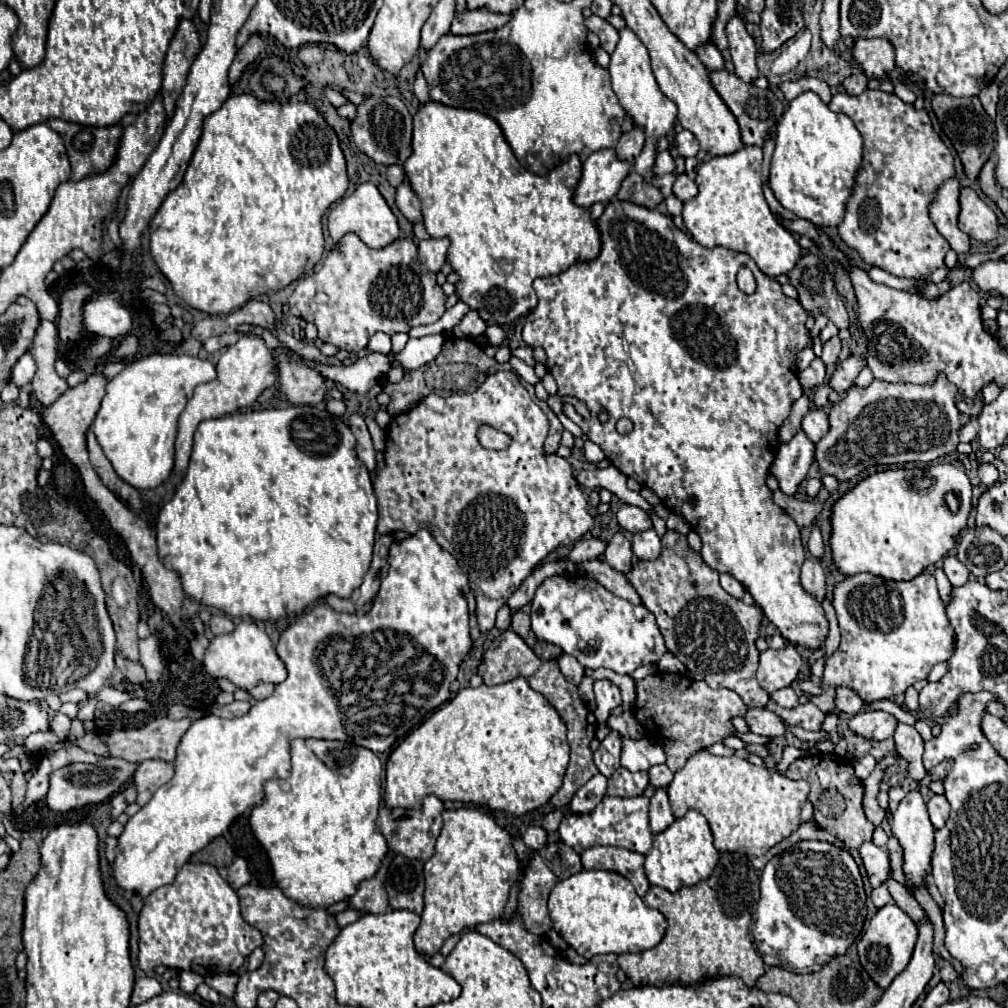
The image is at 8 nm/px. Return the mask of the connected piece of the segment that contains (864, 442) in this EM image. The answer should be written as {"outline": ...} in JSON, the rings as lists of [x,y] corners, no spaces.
{"outline":[[[939,373],[933,383],[887,383],[873,379],[869,387],[849,389],[847,395],[831,407],[829,433],[817,443],[815,461],[821,475],[833,475],[837,481],[851,481],[861,471],[875,465],[931,463],[959,445],[961,413],[955,405],[957,387]]]}

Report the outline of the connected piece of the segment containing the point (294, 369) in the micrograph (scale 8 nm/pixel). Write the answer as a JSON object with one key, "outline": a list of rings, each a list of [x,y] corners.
{"outline":[[[281,351],[275,353],[279,361],[279,383],[287,399],[295,405],[321,403],[325,399],[325,379],[305,363],[287,359]]]}

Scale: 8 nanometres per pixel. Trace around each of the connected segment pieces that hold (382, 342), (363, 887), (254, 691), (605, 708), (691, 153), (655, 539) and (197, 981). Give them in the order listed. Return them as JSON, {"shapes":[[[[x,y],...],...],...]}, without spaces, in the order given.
{"shapes":[[[[377,333],[373,335],[373,339],[367,345],[369,351],[377,351],[377,353],[389,353],[391,351],[391,337],[387,333]]],[[[385,867],[371,879],[361,881],[357,893],[349,899],[349,907],[363,913],[385,913],[389,911],[387,891],[385,891]]],[[[261,683],[261,685],[251,687],[247,693],[249,693],[251,699],[259,701],[259,699],[265,699],[265,697],[269,697],[269,695],[273,693],[273,685],[271,685],[271,683]]],[[[607,679],[595,681],[593,689],[595,689],[595,699],[597,699],[595,717],[597,717],[599,723],[605,723],[607,717],[611,715],[611,711],[621,705],[621,691],[619,691],[617,685],[613,685]]],[[[681,131],[681,133],[675,133],[673,135],[673,141],[671,141],[671,157],[677,159],[677,157],[695,157],[697,151],[699,151],[699,143],[695,139],[695,135],[691,131]]],[[[647,529],[633,535],[633,553],[643,561],[653,561],[661,553],[661,541],[655,529]]],[[[181,971],[181,991],[191,995],[191,993],[195,993],[197,985],[201,985],[201,983],[203,983],[203,977],[199,973],[195,973],[195,971]]]]}

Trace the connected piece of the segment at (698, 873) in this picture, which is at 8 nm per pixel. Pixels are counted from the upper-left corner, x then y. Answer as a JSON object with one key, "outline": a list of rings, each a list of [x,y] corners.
{"outline":[[[687,811],[685,817],[675,819],[663,833],[653,835],[653,847],[645,855],[645,873],[651,885],[663,887],[667,891],[679,891],[681,887],[691,887],[701,879],[707,879],[717,865],[719,851],[713,847],[713,837],[707,819],[697,811]]]}

